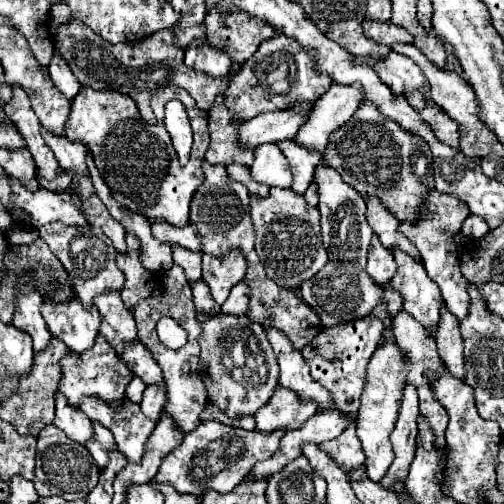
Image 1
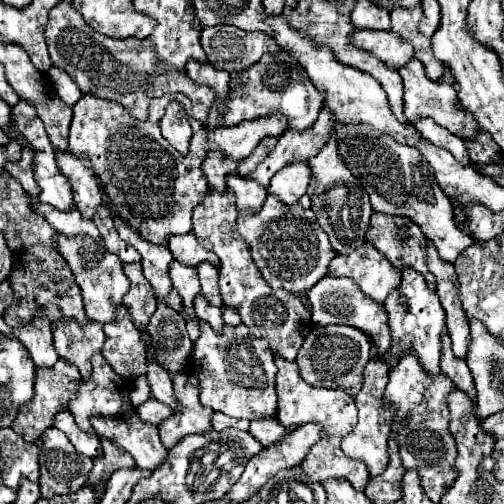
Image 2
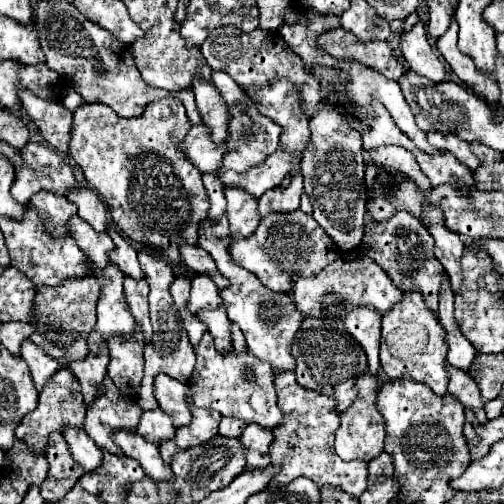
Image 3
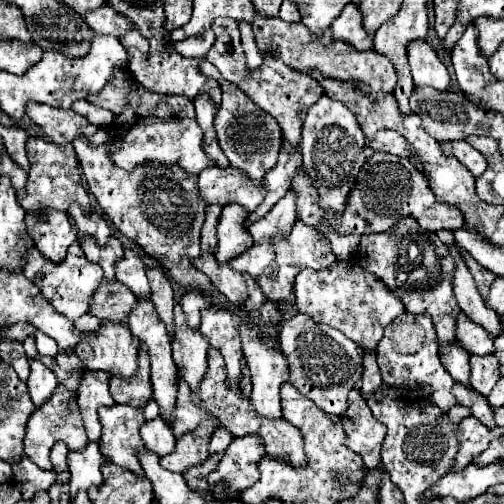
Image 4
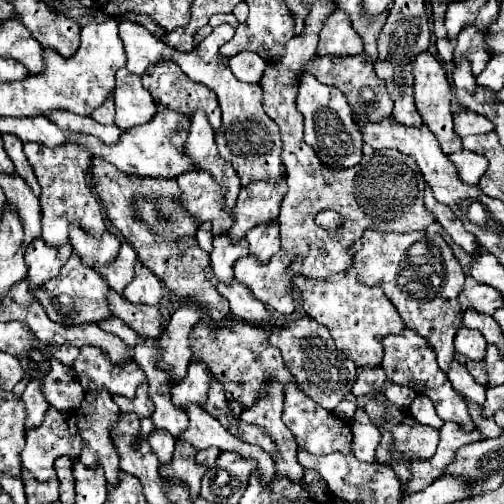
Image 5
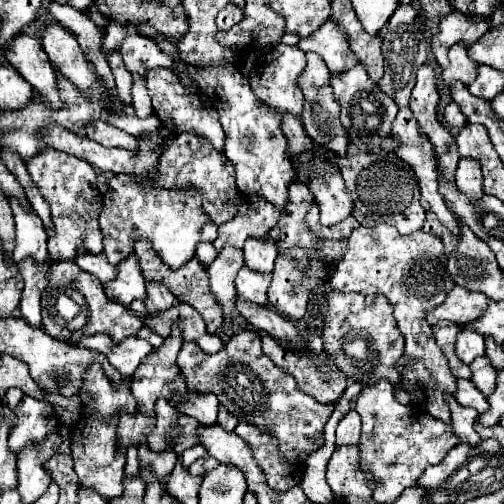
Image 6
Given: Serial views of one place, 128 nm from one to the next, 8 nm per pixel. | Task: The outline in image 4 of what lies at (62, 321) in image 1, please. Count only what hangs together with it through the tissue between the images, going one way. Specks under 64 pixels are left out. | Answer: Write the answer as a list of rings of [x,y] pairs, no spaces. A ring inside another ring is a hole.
[[[82,372],[78,388],[78,406],[86,426],[88,440],[100,440],[100,420],[98,408],[112,406],[114,400],[108,392],[108,372]]]

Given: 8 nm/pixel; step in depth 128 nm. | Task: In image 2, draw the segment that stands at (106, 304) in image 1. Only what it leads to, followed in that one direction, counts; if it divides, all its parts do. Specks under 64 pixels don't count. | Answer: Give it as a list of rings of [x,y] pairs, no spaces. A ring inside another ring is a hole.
[[[120,308],[118,318],[112,324],[104,326],[106,342],[102,356],[110,362],[116,374],[132,380],[146,374],[146,346],[140,340],[138,328],[134,326],[130,312]]]

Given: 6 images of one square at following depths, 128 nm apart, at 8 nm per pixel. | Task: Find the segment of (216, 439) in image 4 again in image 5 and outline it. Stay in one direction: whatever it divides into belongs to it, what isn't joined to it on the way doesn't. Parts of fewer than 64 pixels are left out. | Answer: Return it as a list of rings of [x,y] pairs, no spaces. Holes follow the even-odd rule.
[[[206,448],[204,452],[198,452],[196,454],[196,460],[204,466],[212,466],[216,462],[216,458],[220,456],[220,450],[218,448]]]

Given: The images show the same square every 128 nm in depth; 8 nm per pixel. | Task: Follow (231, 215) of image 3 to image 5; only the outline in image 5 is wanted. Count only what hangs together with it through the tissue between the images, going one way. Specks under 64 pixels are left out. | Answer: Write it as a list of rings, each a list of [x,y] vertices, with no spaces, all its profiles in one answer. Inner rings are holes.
[[[224,234],[214,236],[214,250],[210,252],[210,260],[216,272],[216,278],[224,284],[230,284],[234,280],[234,272],[232,272],[234,262],[248,254],[250,252],[248,252],[246,240],[240,240],[240,244],[232,244],[232,240],[228,240],[228,236]]]

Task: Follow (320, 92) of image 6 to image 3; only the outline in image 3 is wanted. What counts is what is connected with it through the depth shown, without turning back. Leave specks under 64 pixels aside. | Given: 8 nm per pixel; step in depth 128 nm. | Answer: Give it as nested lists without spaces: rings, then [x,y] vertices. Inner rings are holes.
[[[322,108],[316,116],[312,116],[310,132],[312,136],[300,166],[304,174],[304,192],[310,196],[314,208],[312,216],[340,250],[352,250],[364,236],[364,216],[368,202],[364,188],[362,138],[334,108]]]

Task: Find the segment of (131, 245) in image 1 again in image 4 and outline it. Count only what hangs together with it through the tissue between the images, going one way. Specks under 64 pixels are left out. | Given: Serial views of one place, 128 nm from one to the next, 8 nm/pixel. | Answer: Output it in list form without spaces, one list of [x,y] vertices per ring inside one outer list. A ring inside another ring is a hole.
[[[140,300],[136,302],[136,312],[132,312],[132,316],[128,316],[128,326],[132,330],[132,334],[148,344],[148,354],[150,354],[150,364],[152,364],[152,388],[154,388],[154,398],[160,406],[160,418],[170,422],[172,420],[172,412],[174,412],[174,404],[176,404],[176,364],[172,360],[172,348],[168,342],[168,334],[164,324],[160,322],[154,306],[150,300]]]

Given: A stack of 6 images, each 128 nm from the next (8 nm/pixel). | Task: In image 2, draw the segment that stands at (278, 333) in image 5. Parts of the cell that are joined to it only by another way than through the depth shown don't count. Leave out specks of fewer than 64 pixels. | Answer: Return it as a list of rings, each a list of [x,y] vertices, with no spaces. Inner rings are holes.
[[[326,326],[312,330],[300,352],[298,352],[298,366],[302,378],[312,386],[324,386],[324,388],[340,388],[348,392],[350,396],[356,396],[362,388],[362,372],[366,362],[370,360],[372,340],[364,336],[364,332],[352,328],[352,326]]]

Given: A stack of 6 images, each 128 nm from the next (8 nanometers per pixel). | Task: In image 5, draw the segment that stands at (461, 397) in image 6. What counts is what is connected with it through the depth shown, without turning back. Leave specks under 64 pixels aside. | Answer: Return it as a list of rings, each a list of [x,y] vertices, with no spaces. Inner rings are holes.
[[[452,362],[450,364],[450,368],[448,368],[448,380],[452,382],[452,386],[466,398],[466,400],[472,400],[472,402],[476,402],[476,404],[484,404],[484,400],[486,400],[486,388],[484,386],[480,386],[480,384],[476,384],[474,380],[472,380],[472,376],[470,376],[470,372],[464,368],[464,366],[460,366],[460,362]]]

